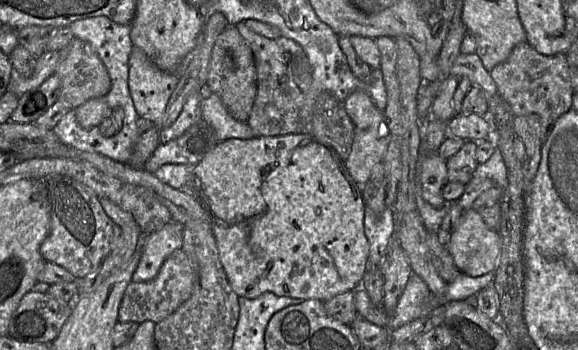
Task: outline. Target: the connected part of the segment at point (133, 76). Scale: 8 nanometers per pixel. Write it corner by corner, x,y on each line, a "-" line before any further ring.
133,47
129,58
128,87
140,117
160,127
178,80
179,76
159,70
141,49

